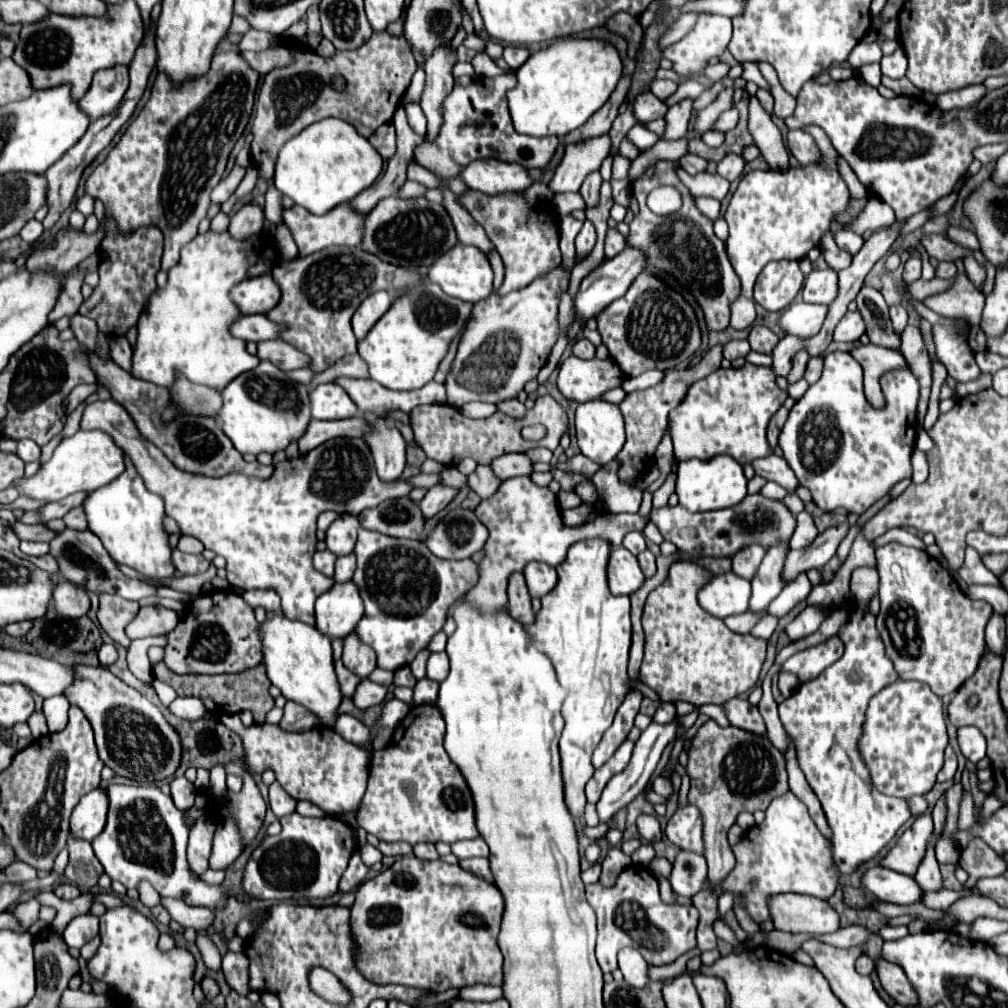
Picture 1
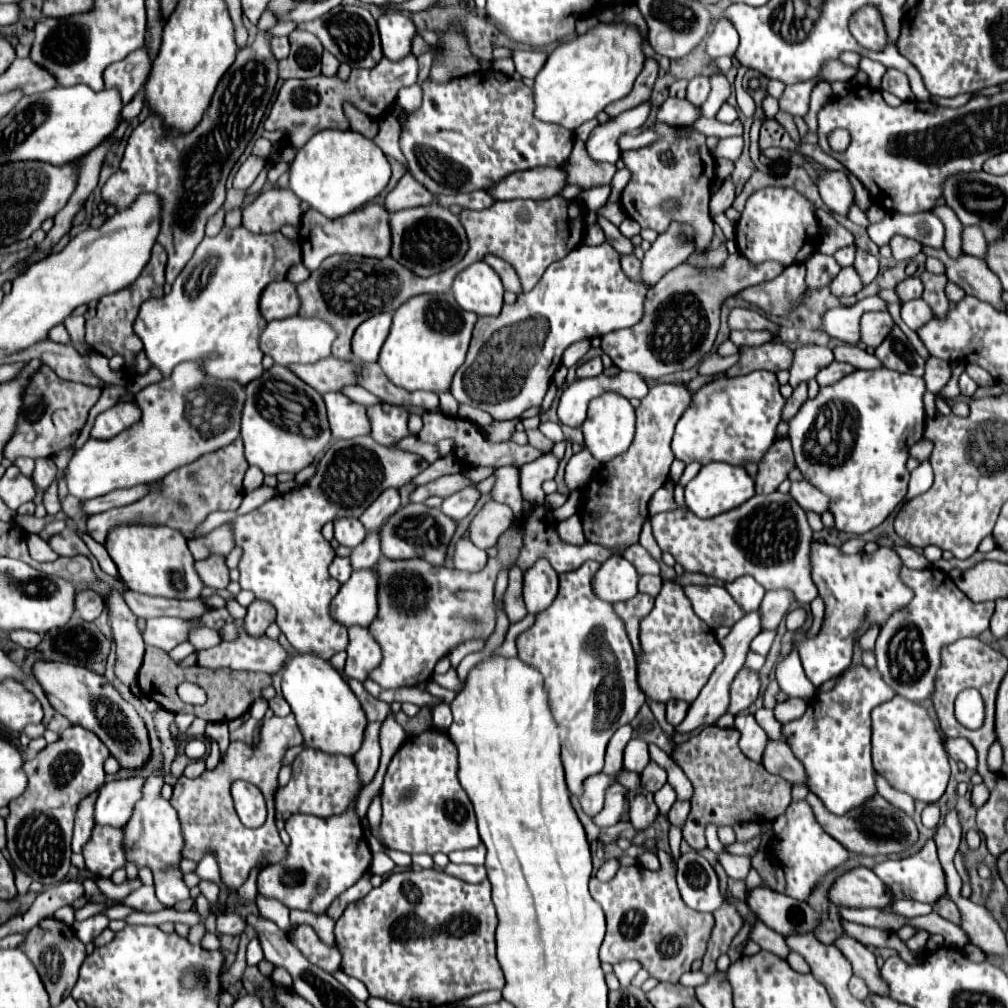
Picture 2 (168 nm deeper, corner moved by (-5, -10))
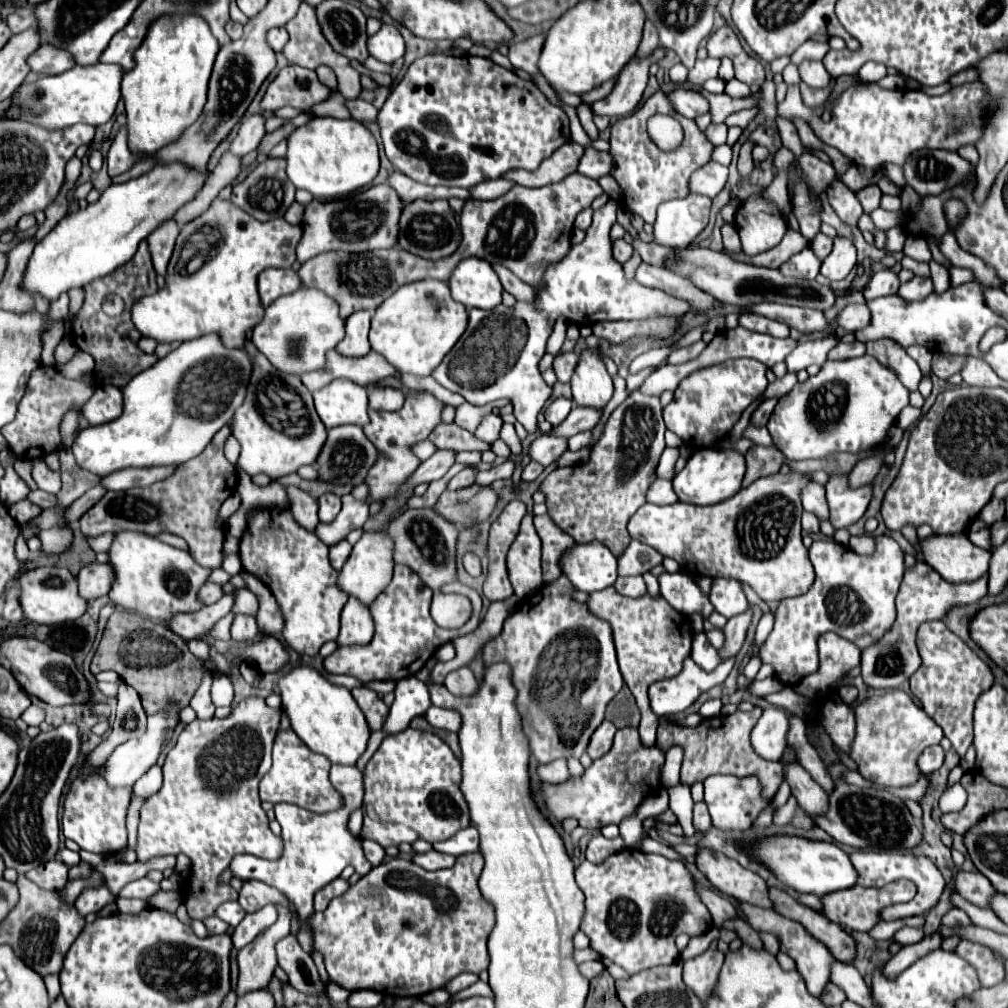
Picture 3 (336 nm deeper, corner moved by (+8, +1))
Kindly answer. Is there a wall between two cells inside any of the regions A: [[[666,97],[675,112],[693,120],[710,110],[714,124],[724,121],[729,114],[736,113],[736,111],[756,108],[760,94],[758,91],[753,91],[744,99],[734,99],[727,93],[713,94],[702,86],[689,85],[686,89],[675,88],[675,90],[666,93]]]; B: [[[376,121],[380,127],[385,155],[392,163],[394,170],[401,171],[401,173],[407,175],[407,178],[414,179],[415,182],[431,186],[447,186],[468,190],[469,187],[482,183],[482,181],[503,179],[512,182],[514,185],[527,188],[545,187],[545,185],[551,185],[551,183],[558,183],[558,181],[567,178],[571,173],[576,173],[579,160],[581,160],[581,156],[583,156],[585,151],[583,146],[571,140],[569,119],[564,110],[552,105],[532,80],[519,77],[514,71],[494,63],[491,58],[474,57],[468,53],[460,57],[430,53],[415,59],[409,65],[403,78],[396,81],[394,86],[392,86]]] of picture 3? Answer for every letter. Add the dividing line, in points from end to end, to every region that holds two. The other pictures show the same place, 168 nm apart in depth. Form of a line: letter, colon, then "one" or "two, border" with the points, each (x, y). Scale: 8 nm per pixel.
A: two, border (685, 89), (698, 92), (707, 101), (710, 109)
B: two, border (570, 140), (559, 146), (533, 170), (523, 168), (510, 169), (500, 178)

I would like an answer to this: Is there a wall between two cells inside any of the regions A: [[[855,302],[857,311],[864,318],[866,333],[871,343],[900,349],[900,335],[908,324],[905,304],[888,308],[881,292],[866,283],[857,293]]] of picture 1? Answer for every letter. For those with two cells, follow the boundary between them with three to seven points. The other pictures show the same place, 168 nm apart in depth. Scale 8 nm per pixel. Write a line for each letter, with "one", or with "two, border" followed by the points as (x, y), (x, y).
A: two, border (889, 308), (892, 330), (899, 335)

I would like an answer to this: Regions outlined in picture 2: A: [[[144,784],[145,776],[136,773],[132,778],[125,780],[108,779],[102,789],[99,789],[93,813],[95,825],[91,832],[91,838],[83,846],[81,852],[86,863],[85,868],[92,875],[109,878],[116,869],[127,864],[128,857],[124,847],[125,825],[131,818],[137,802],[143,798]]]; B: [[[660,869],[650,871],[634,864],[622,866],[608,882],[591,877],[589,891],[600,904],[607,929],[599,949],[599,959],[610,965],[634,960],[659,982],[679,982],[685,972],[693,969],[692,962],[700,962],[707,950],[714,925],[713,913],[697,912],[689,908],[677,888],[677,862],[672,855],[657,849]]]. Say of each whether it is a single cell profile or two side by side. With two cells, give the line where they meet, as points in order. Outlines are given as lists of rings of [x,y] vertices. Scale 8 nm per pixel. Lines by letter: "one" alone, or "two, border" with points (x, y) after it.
A: two, border (95, 825), (110, 825), (124, 826)
B: one

